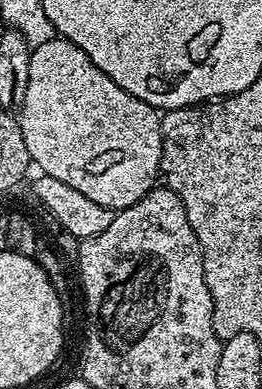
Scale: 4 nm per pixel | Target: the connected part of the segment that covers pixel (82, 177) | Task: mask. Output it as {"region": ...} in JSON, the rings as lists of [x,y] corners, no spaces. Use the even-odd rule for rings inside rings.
{"region":[[[52,39],[33,48],[27,95],[19,109],[21,133],[23,142],[27,142],[30,161],[36,167],[38,164],[44,175],[67,182],[67,186],[80,190],[85,197],[99,202],[99,206],[114,210],[135,206],[159,180],[163,138],[158,109],[135,98],[135,94],[127,94],[123,86],[115,86],[115,82],[70,40]]]}

